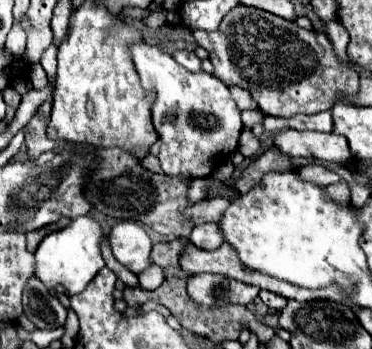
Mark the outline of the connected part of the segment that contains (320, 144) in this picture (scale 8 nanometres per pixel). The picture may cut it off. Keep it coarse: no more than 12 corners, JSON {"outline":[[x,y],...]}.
{"outline":[[281,130],[275,144],[289,156],[345,164],[345,136]]}

